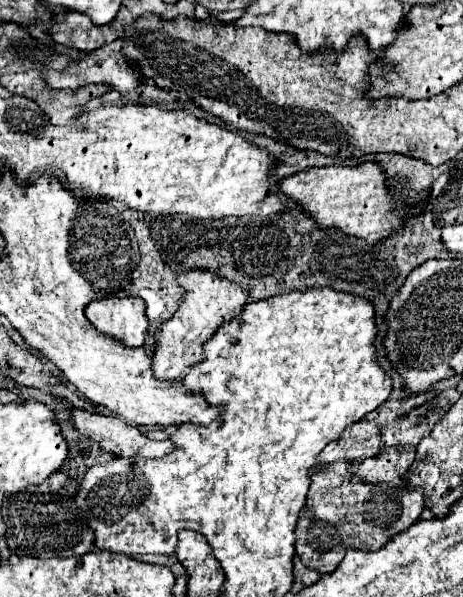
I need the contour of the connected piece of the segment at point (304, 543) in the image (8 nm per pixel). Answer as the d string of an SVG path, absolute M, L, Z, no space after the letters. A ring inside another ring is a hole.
M359 420L355 426L347 426L337 440L329 442L311 468L311 488L307 494L307 504L299 514L295 528L295 552L301 562L319 570L319 574L331 574L343 560L349 548L355 550L377 550L391 540L391 536L401 534L411 524L415 524L425 508L425 496L419 488L391 486L391 484L371 484L355 478L353 462L357 458L375 456L381 446L381 430L375 422Z

